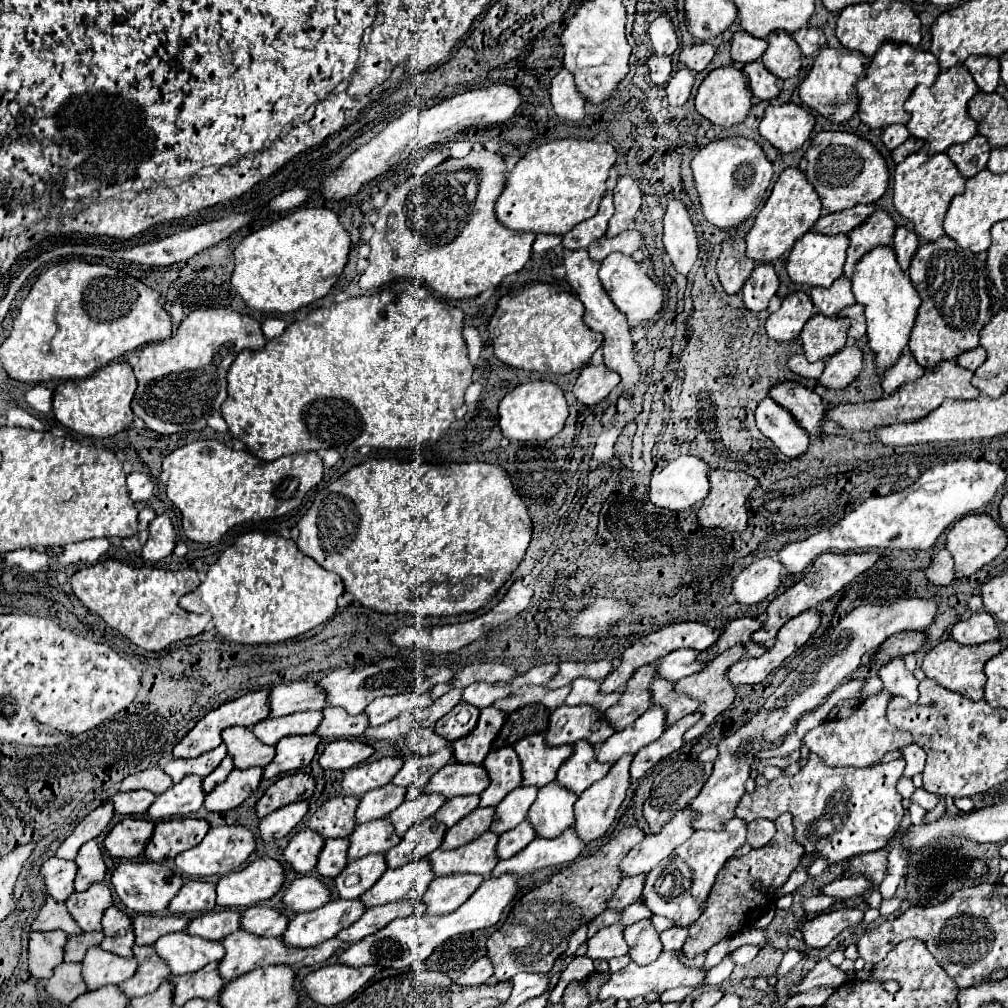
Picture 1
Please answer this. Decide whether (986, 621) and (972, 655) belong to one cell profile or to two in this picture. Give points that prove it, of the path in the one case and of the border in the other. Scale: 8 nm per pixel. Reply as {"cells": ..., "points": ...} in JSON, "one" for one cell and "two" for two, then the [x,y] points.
{"cells":"two","points":[[951,638],[955,640],[955,642],[958,642],[963,646],[976,646],[979,644],[985,644],[985,642],[992,642],[993,640],[1001,639]]}

